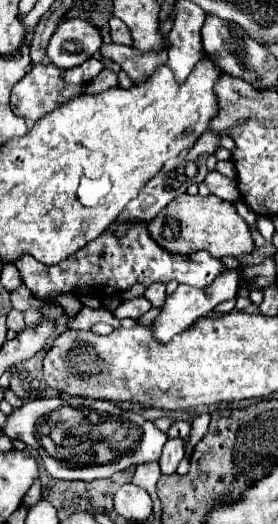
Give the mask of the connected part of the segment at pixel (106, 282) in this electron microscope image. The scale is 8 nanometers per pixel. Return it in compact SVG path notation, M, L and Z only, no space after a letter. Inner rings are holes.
M142 222L140 226L126 226L128 234L124 234L124 238L112 238L112 234L108 234L106 230L100 238L88 242L84 250L78 250L76 254L68 256L68 260L56 266L44 266L42 262L36 262L36 258L32 258L30 254L24 254L24 258L16 260L16 268L20 270L22 282L32 290L32 294L40 302L52 306L58 306L56 298L62 294L90 294L96 298L112 298L116 296L116 292L124 292L136 282L150 286L152 282L166 284L170 280L178 280L180 284L204 288L224 270L224 264L220 260L202 250L188 256L168 254L168 250L152 242L146 226L146 222Z

